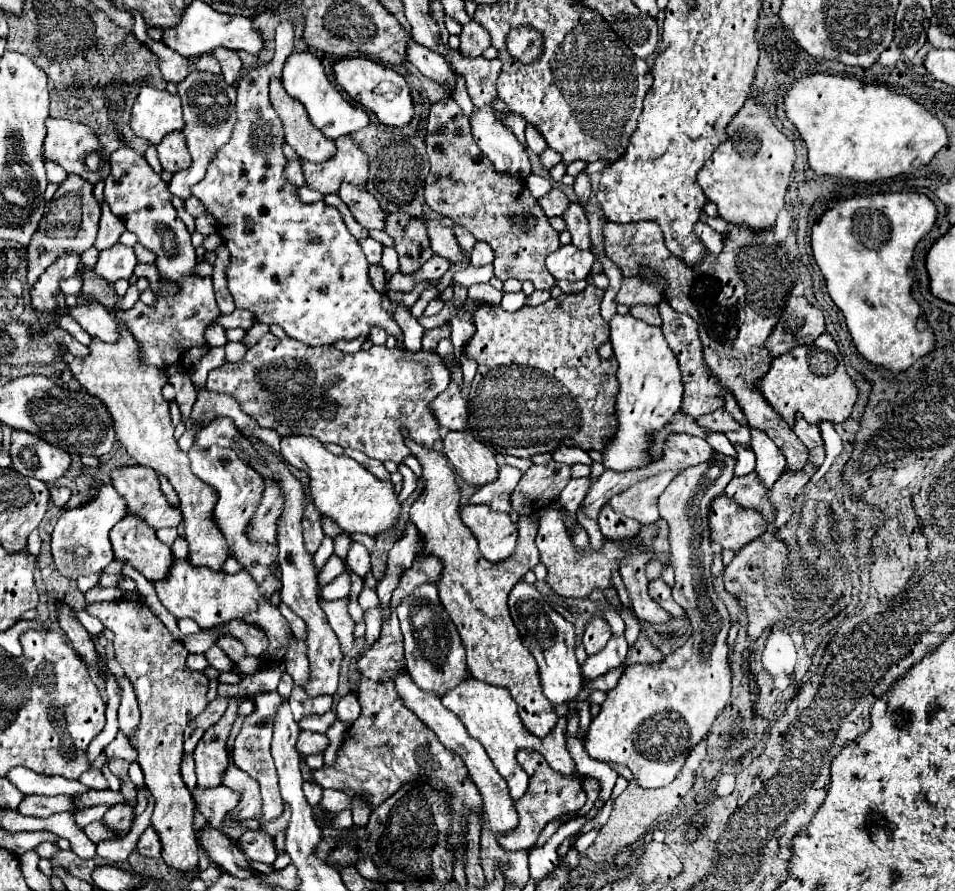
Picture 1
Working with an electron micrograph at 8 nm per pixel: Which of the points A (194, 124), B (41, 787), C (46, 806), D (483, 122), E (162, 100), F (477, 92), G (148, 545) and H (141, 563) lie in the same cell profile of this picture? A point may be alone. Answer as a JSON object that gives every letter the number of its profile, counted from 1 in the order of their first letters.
{"A":1,"B":2,"C":3,"D":4,"E":5,"F":6,"G":7,"H":7}

